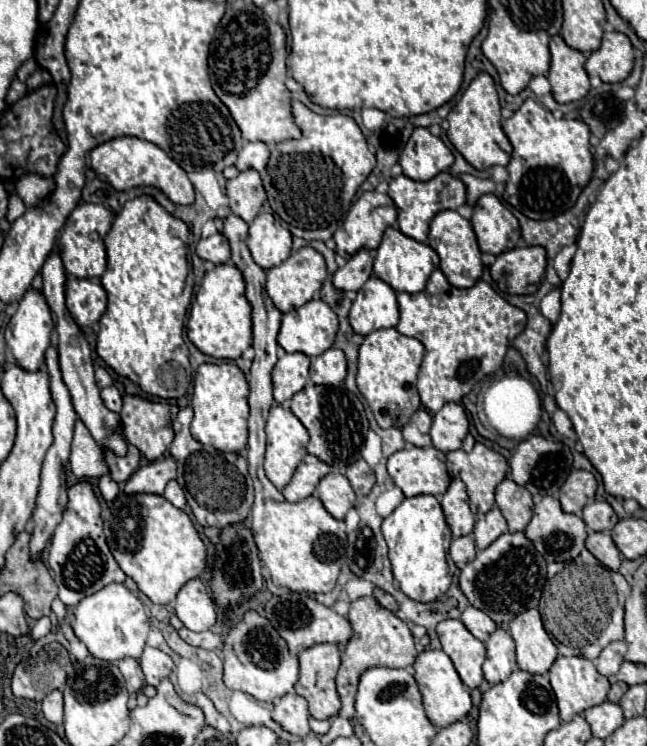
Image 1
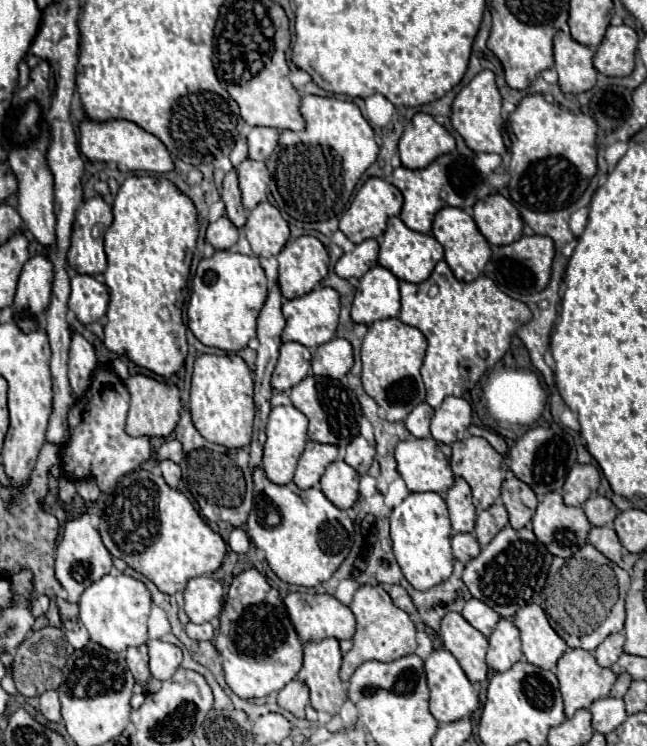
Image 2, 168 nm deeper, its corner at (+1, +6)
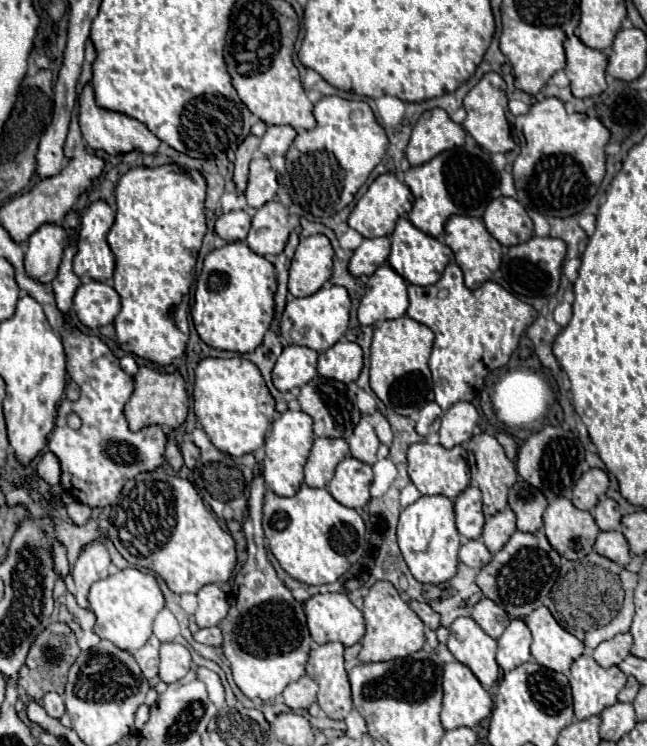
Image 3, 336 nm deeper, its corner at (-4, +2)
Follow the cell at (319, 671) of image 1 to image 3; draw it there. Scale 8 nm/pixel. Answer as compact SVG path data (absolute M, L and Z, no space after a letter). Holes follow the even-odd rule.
M324 643L310 651L306 673L318 683L318 705L330 719L346 719L352 711L350 683L344 669L344 645Z

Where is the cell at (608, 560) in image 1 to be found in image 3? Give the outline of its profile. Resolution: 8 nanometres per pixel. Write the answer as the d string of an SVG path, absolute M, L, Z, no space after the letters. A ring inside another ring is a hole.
M602 531L596 539L594 549L602 557L608 557L618 565L628 565L630 561L630 547L626 537L620 531Z

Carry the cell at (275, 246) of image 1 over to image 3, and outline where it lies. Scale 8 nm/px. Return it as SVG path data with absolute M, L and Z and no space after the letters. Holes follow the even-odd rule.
M268 201L252 217L252 229L246 237L246 245L254 253L272 259L286 247L288 235L288 209L280 201Z

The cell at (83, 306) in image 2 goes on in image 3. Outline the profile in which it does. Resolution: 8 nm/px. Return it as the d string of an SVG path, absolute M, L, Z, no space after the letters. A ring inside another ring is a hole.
M84 281L74 295L74 311L82 325L98 329L114 321L120 311L120 297L108 283Z

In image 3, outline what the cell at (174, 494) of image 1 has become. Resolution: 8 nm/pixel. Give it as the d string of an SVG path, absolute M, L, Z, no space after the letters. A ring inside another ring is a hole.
M166 437L166 461L174 471L180 471L180 467L184 465L180 447L178 447L176 439L172 439L172 437Z

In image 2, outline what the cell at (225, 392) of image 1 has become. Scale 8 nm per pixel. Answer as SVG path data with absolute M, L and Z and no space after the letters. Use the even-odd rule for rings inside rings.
M201 355L195 359L191 383L191 419L195 429L211 443L229 449L245 447L251 441L253 427L253 371L239 355Z

